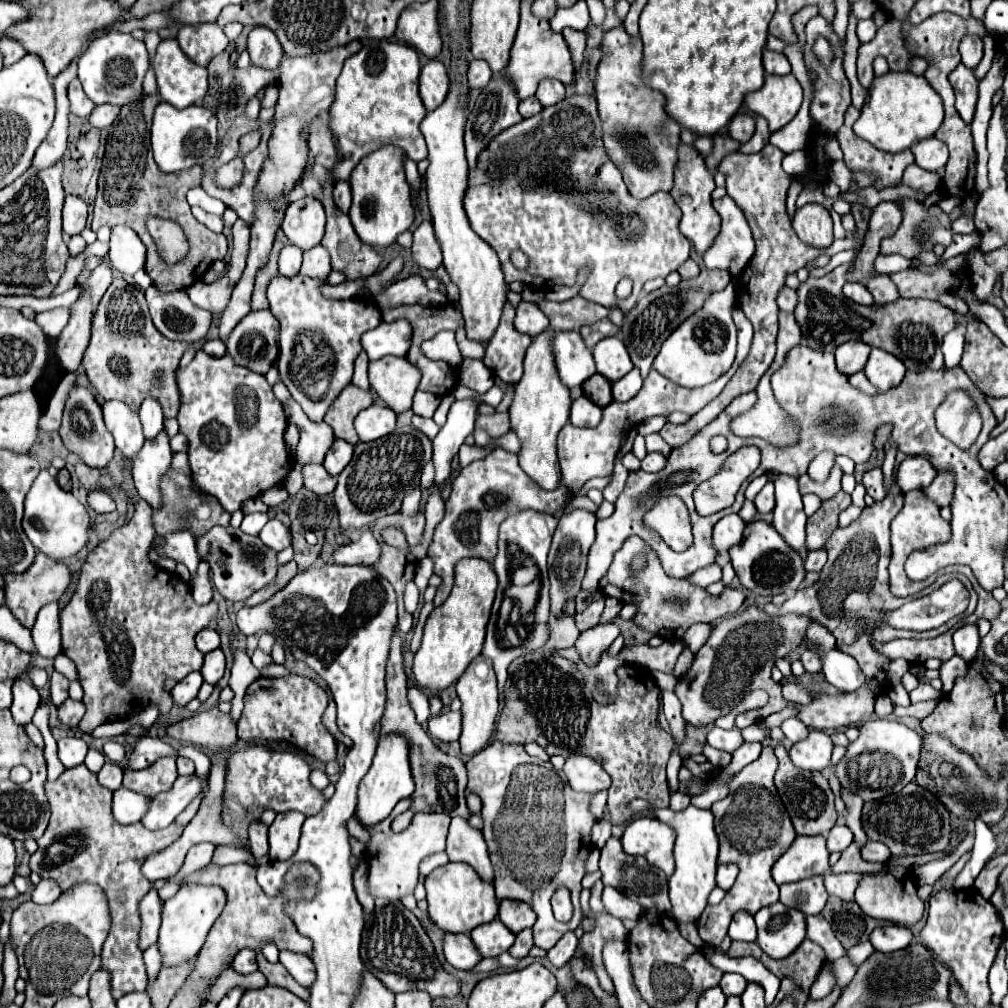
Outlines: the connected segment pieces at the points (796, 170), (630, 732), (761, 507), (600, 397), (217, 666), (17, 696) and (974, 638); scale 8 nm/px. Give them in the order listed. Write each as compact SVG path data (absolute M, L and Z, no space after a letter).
M797 151L797 153L785 155L783 169L791 177L801 177L809 169L809 153L807 151Z
M539 653L515 659L509 665L505 707L497 723L495 741L537 743L547 755L591 755L613 779L607 805L613 825L623 825L633 817L629 811L633 799L645 799L653 809L669 807L671 792L667 787L665 767L675 743L673 737L659 727L657 713L661 691L651 671L641 665L621 665L617 675L619 695L615 703L599 705L589 697L589 689L585 689L583 677L571 661Z
M771 481L759 491L759 495L755 497L755 505L757 505L759 513L771 513L773 511L773 507L775 507L775 493L773 493L773 483Z
M595 375L591 377L587 383L583 383L583 391L587 397L591 397L591 401L595 401L599 407L607 407L613 401L611 395L611 381L607 381L603 375Z
M215 649L211 653L205 655L205 663L201 667L201 675L207 683L215 685L221 677L223 677L223 671L225 671L225 655L221 649Z
M17 679L13 685L13 705L11 713L17 725L31 723L35 709L39 707L39 693L27 679Z
M963 625L953 633L953 645L955 645L955 653L965 659L967 663L975 661L977 657L977 649L979 649L979 633L977 633L977 625Z

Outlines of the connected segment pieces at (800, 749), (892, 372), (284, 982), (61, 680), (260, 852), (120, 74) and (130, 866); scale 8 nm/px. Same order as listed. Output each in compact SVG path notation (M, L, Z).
M811 731L807 739L795 743L789 749L789 757L793 765L807 771L823 771L831 763L833 743L831 737L823 731Z
M871 349L869 361L865 365L865 375L879 391L889 391L891 387L897 387L905 377L905 371L907 369L903 367L903 363L893 355L887 355L887 351Z
M257 953L257 965L259 965L259 971L267 977L267 981L271 985L279 985L279 987L285 987L289 989L291 993L295 993L297 997L301 997L303 1001L309 999L309 989L299 985L289 973L287 969L281 965L281 963L269 963L261 953Z
M53 671L51 679L49 679L49 685L51 685L51 701L53 701L55 705L63 703L63 699L67 699L67 697L69 697L69 695L67 695L69 681L67 681L67 677L65 677L65 675L61 675L61 673Z
M257 819L251 821L249 825L249 849L255 857L263 857L269 853L269 843L267 843L267 827Z
M115 29L99 39L93 39L87 51L79 57L79 81L87 97L95 105L129 105L143 97L143 77L149 69L149 53L145 43L127 33L117 33Z
M85 765L65 769L57 781L47 781L45 793L51 805L51 819L43 837L37 839L39 849L29 861L31 871L39 873L41 879L55 881L63 891L75 887L79 877L81 881L95 883L103 889L111 913L111 931L109 939L103 943L101 969L111 973L111 995L113 999L119 999L131 991L145 991L147 973L143 951L139 947L139 903L151 889L151 881L143 877L141 863L147 855L177 841L183 833L183 827L171 823L167 829L147 831L143 823L117 823L111 815L111 791L101 787L97 775Z

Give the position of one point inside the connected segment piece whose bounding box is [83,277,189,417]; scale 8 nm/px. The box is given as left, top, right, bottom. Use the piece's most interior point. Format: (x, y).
(125, 350)

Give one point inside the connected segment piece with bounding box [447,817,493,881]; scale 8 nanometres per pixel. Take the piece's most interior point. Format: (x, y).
(464, 843)

